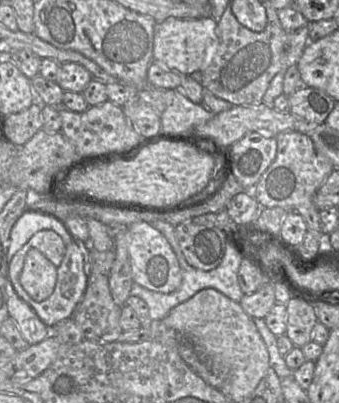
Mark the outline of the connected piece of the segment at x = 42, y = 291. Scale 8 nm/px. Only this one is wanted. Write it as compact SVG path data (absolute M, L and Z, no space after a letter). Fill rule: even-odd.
M30 249L25 257L20 274L20 283L28 295L41 302L54 292L57 280L57 267L40 251Z

